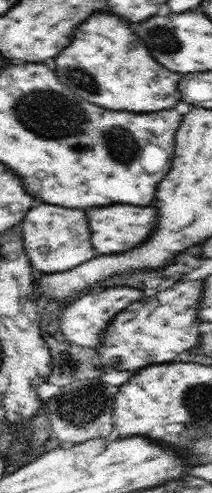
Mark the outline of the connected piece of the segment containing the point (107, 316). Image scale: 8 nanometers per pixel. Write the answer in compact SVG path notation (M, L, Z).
M108 287L100 293L88 293L82 295L80 299L76 299L72 305L68 305L62 311L60 317L60 331L74 343L85 347L89 351L97 349L101 342L101 333L105 327L116 317L116 313L120 313L124 307L128 307L134 301L140 301L144 297L144 293L140 289L134 287Z

